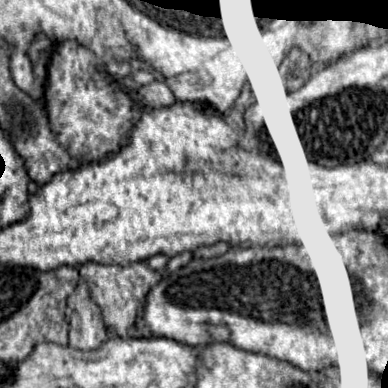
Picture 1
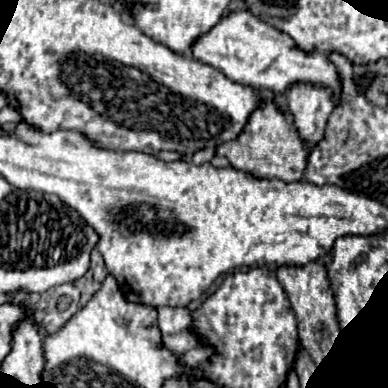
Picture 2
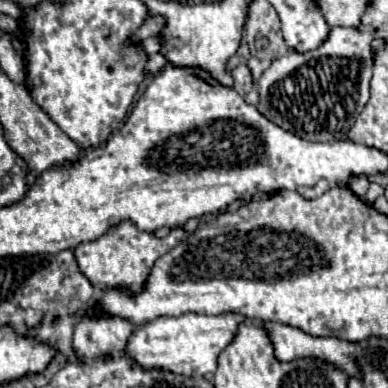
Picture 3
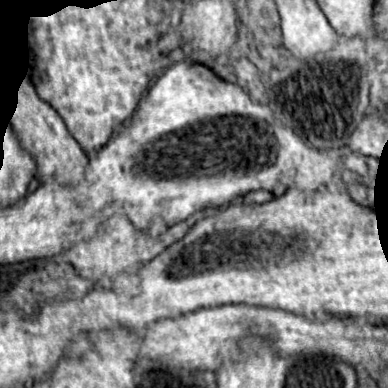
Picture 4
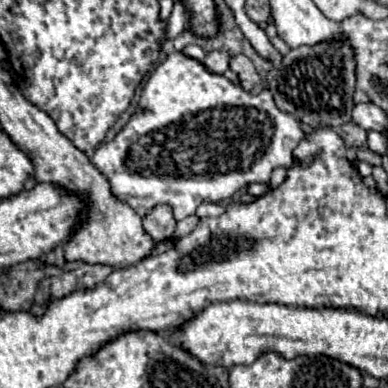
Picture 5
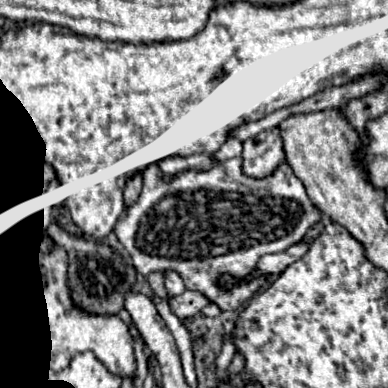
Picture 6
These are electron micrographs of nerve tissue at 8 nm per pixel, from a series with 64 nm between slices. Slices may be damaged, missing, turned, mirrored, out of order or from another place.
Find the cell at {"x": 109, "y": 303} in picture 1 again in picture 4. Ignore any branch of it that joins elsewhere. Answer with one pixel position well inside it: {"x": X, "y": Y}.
{"x": 116, "y": 249}

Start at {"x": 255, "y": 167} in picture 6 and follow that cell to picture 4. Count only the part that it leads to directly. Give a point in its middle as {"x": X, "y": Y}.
{"x": 156, "y": 230}

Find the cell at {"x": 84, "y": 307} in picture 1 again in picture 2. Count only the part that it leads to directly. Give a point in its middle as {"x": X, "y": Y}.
{"x": 311, "y": 108}

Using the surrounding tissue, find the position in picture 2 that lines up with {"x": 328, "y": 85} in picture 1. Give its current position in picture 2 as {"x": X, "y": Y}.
{"x": 34, "y": 277}

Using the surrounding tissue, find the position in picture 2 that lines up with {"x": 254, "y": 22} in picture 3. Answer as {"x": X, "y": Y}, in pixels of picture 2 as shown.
{"x": 60, "y": 324}

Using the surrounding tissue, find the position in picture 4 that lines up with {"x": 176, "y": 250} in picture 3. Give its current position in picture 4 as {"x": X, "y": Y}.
{"x": 172, "y": 247}

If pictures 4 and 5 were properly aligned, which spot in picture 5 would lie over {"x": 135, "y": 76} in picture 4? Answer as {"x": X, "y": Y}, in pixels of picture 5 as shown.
{"x": 125, "y": 71}

